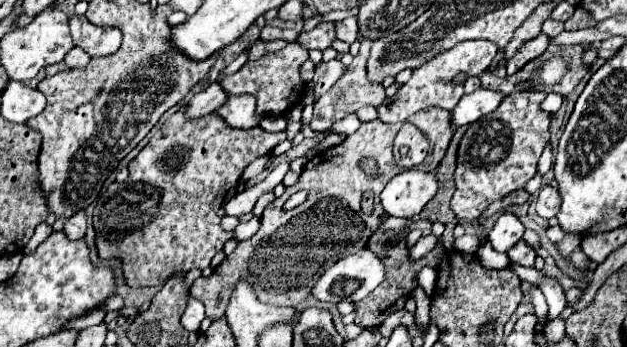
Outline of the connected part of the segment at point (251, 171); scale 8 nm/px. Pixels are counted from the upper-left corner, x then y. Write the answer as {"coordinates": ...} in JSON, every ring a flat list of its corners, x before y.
{"coordinates":[[262,156,254,160,243,172,240,181,246,182,249,179,256,177,258,174,263,172,266,168,266,164,274,160,275,156]]}

